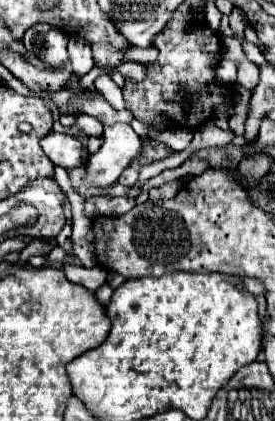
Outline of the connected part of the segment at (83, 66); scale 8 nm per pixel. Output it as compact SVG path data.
M71 36L69 38L69 60L71 60L71 72L77 76L85 76L93 66L93 56L91 56L91 46L87 44L87 40L79 38L79 36Z

